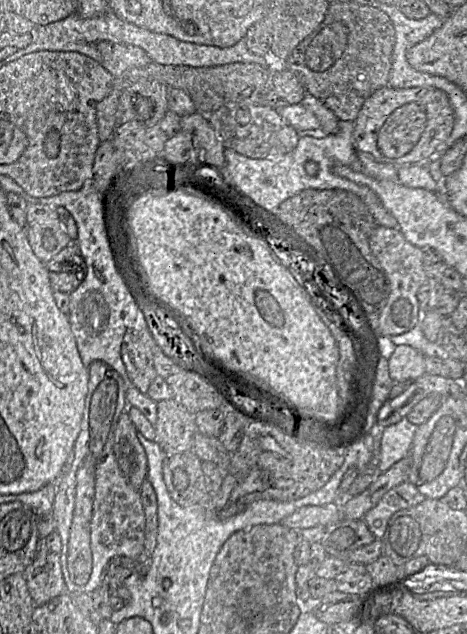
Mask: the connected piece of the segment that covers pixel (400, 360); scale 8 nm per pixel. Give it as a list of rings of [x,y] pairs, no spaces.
[[[398,345],[388,359],[388,370],[395,382],[411,382],[426,373],[425,356],[408,345]]]

